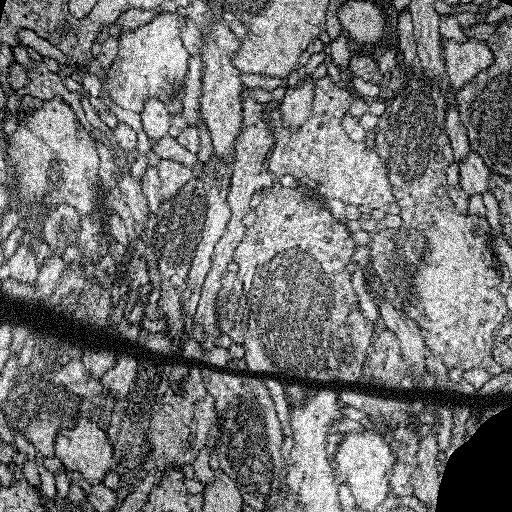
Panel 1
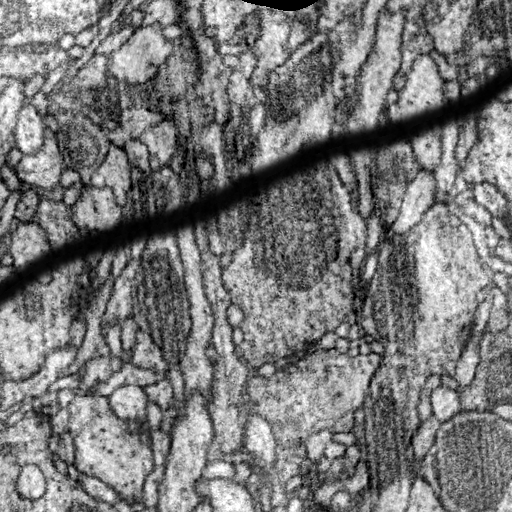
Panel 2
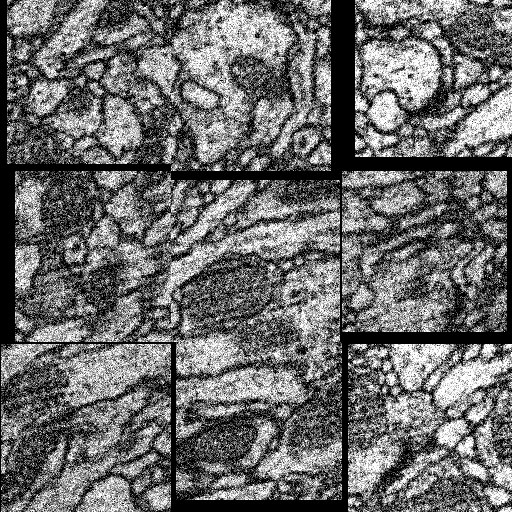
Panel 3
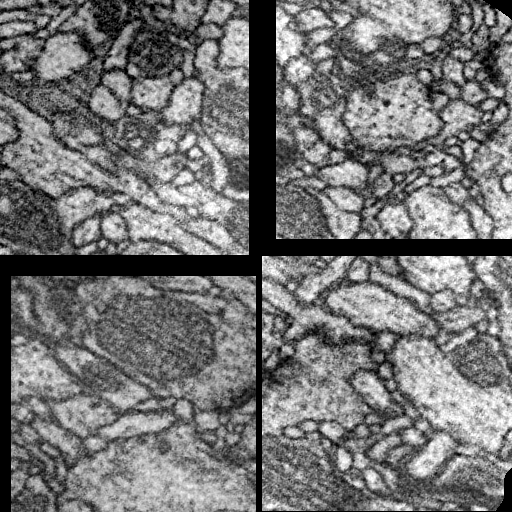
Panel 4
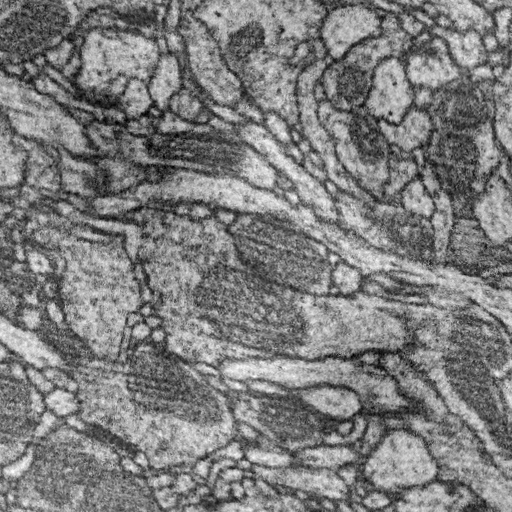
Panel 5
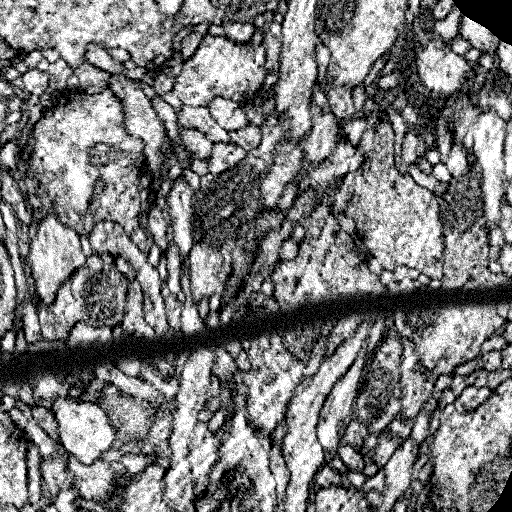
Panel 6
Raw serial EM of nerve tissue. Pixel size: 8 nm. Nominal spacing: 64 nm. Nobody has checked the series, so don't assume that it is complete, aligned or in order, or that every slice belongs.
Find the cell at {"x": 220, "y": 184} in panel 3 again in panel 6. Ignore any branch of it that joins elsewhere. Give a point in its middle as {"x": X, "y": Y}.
{"x": 157, "y": 224}

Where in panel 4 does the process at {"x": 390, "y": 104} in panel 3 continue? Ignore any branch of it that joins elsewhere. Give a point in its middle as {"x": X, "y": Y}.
{"x": 395, "y": 221}

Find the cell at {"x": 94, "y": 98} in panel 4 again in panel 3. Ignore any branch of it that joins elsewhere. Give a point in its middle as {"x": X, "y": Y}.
{"x": 107, "y": 235}

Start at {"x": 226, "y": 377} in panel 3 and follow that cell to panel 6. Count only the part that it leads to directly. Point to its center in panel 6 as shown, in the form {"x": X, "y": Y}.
{"x": 303, "y": 452}

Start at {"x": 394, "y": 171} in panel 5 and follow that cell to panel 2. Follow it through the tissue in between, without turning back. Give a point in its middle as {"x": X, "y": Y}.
{"x": 137, "y": 152}

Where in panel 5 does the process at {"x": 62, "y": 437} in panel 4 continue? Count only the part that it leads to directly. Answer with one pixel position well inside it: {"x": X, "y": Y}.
{"x": 334, "y": 458}

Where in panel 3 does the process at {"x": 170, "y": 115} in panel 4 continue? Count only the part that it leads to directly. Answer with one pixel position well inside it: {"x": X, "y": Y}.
{"x": 122, "y": 131}

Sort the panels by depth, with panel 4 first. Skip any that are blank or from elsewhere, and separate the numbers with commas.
4, 1, 2, 6, 5, 3

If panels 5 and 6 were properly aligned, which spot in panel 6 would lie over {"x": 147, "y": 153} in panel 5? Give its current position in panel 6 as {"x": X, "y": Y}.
{"x": 267, "y": 160}

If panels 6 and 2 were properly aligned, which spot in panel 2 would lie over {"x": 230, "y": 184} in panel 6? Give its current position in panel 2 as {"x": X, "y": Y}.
{"x": 161, "y": 334}

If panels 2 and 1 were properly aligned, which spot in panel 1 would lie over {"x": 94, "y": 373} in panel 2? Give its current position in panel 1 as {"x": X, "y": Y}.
{"x": 124, "y": 133}

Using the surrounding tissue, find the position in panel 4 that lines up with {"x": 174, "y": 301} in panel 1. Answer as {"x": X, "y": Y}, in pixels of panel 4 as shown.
{"x": 193, "y": 201}

